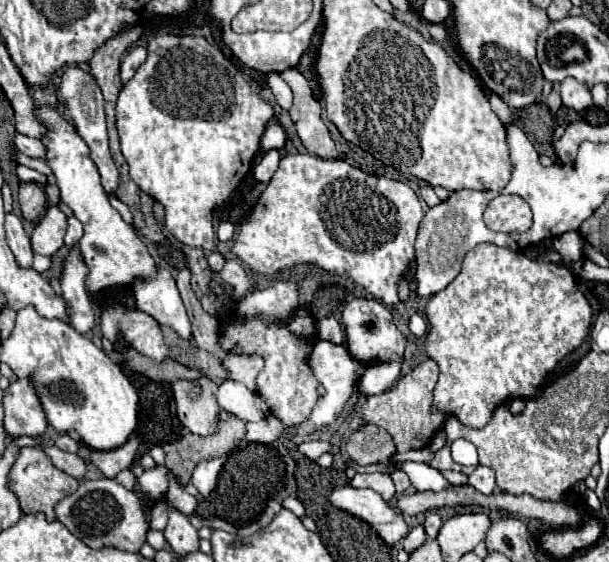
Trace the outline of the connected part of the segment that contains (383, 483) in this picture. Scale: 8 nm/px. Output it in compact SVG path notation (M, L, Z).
M355 474L355 478L351 480L351 486L353 488L371 488L387 502L395 496L395 486L391 482L391 476L387 474Z

